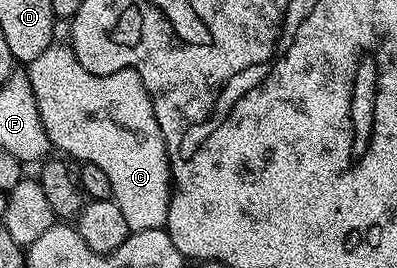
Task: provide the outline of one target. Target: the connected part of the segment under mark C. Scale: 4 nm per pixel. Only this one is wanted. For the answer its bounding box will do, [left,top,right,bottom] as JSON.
[28,19,172,233]

